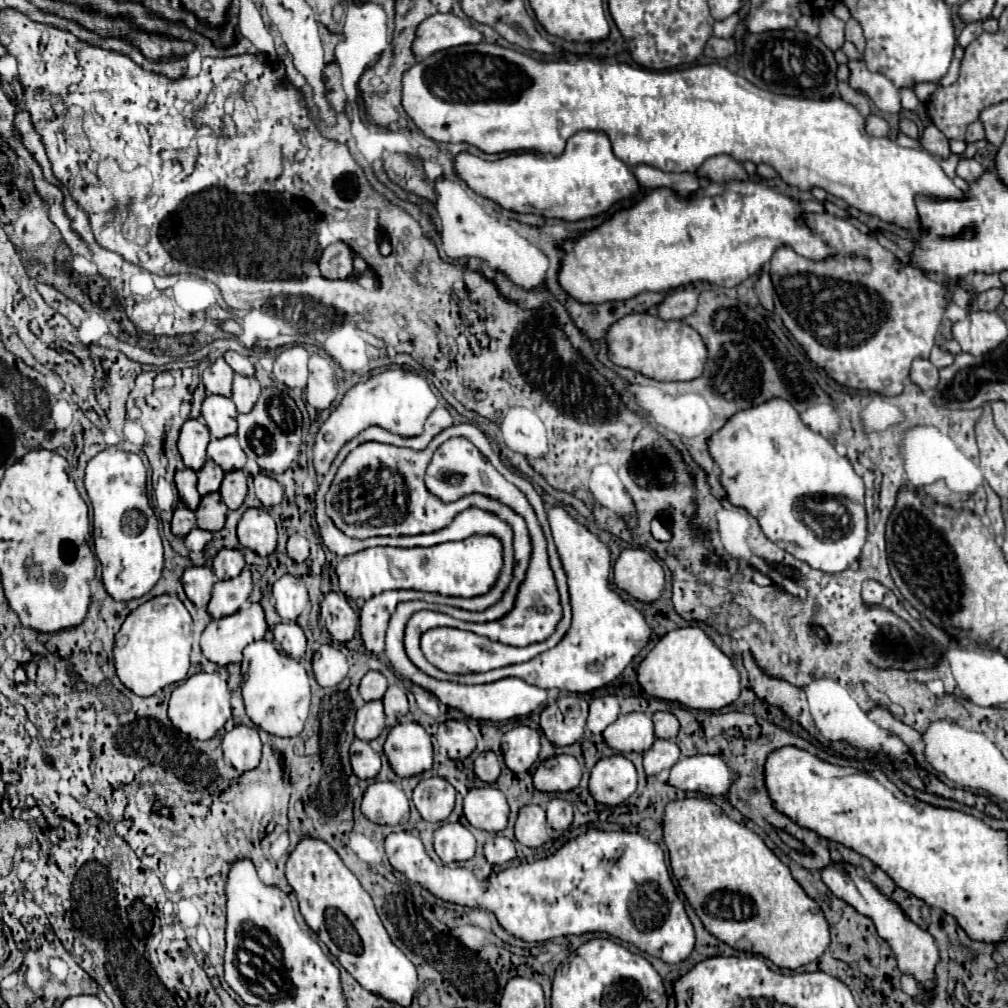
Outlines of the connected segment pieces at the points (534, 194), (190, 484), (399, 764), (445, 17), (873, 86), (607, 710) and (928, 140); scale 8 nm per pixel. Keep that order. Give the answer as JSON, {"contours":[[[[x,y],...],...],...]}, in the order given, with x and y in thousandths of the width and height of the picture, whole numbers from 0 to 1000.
{"contours":[[[[597,131],[569,133],[562,143],[560,153],[552,157],[548,153],[514,151],[486,161],[466,151],[456,151],[450,157],[450,171],[464,183],[466,188],[496,202],[500,208],[554,218],[591,214],[603,208],[609,200],[631,192],[635,187],[627,169],[607,153],[605,139]]],[[[188,464],[175,468],[175,484],[179,494],[185,498],[188,506],[194,506],[198,500],[198,490],[194,486],[194,468]]],[[[413,716],[395,718],[387,724],[381,748],[397,772],[415,770],[429,762],[429,736],[423,724]]],[[[431,14],[413,28],[409,52],[413,58],[423,58],[435,50],[474,42],[478,42],[478,34],[462,20],[450,14]]],[[[843,60],[841,65],[845,71],[841,83],[847,89],[857,91],[875,111],[892,112],[893,107],[895,107],[893,105],[893,91],[881,77],[877,77],[875,73],[863,71],[857,65],[857,62]]],[[[611,690],[589,692],[585,696],[585,710],[583,710],[583,724],[595,728],[601,720],[605,720],[615,708],[615,700]]],[[[923,123],[917,133],[915,133],[915,147],[923,153],[927,153],[929,157],[933,159],[938,159],[944,151],[942,151],[942,145],[940,145],[940,137],[927,125]]]]}

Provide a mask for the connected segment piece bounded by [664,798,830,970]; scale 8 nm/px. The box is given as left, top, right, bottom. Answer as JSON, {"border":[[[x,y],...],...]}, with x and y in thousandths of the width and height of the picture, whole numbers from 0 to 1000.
{"border":[[[679,792],[665,796],[659,808],[659,835],[665,845],[667,867],[706,929],[720,935],[728,942],[754,946],[772,960],[782,962],[804,956],[817,946],[823,937],[823,921],[813,899],[796,883],[796,879],[786,871],[782,859],[768,849],[758,833],[740,819],[724,813],[714,800],[700,792]]]}

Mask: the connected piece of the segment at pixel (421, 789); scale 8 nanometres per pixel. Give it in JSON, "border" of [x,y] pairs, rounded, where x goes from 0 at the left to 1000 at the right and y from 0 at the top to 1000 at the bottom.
{"border":[[[440,772],[417,774],[409,790],[417,810],[425,815],[440,815],[450,804],[450,794],[452,784]]]}

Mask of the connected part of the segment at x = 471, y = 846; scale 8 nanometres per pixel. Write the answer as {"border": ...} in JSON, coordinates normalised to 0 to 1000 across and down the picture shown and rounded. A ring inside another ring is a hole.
{"border":[[[442,815],[431,825],[431,843],[438,855],[460,855],[470,849],[472,833],[456,815]]]}

